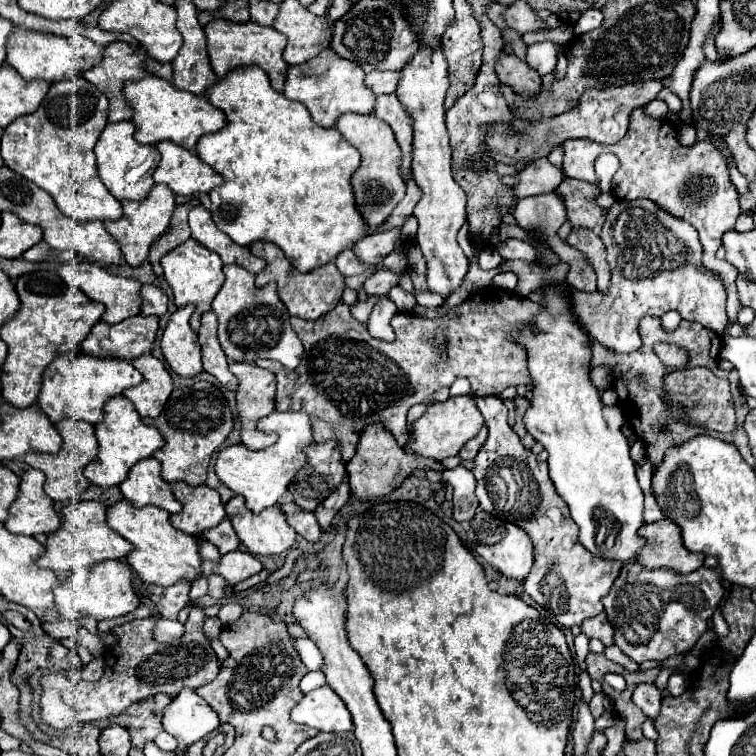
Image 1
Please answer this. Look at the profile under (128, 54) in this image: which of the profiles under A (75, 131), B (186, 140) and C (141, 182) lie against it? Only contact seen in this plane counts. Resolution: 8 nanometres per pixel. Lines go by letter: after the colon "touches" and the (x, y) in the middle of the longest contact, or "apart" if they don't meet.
A: touches (103, 95)
B: touches (128, 99)
C: touches (120, 121)

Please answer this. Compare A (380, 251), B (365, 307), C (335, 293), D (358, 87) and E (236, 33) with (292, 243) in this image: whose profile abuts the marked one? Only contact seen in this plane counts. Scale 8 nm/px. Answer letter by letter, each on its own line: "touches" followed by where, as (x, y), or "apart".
A: touches (359, 239)
B: apart
C: touches (287, 258)
D: touches (308, 110)
E: touches (261, 69)

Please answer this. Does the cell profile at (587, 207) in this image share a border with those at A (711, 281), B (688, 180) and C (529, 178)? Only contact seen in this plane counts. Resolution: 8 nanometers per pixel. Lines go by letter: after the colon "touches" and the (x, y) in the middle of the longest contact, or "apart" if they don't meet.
A: touches (603, 222)
B: touches (581, 179)
C: touches (559, 184)

